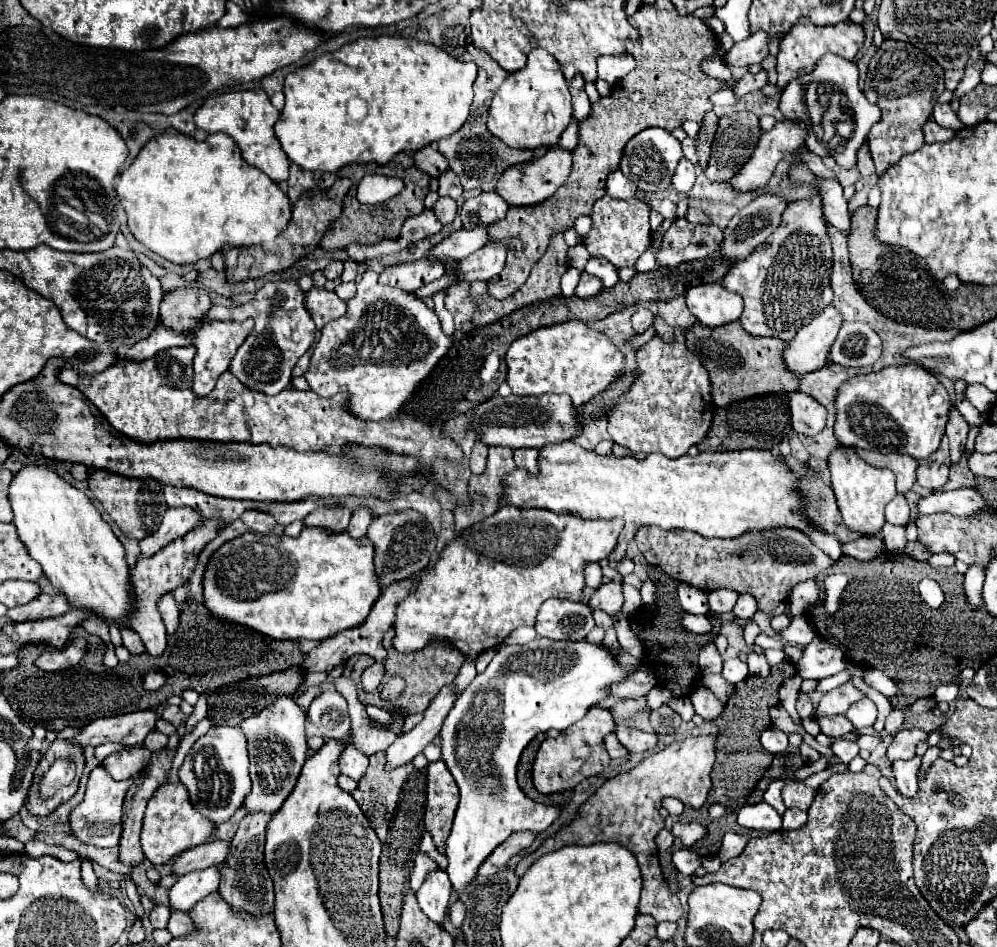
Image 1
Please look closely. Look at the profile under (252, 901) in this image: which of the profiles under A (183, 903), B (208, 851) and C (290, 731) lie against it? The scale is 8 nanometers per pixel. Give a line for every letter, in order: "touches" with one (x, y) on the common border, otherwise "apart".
A: touches (220, 878)
B: touches (227, 853)
C: touches (260, 811)

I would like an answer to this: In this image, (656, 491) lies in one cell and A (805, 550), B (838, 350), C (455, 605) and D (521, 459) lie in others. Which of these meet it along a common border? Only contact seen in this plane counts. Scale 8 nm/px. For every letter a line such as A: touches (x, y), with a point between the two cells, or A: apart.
A: touches (740, 535)
B: apart
C: touches (576, 516)
D: touches (537, 465)

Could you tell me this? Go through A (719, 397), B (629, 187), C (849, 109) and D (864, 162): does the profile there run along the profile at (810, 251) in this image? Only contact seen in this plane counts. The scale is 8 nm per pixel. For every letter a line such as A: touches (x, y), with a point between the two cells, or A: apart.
A: touches (758, 335)
B: apart
C: apart
D: apart

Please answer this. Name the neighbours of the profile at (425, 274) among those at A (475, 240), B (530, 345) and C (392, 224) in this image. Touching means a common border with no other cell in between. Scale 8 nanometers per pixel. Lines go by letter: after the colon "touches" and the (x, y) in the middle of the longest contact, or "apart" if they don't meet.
A: touches (434, 260)
B: apart
C: apart

